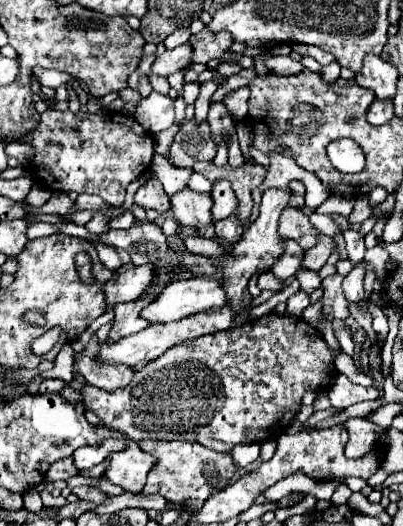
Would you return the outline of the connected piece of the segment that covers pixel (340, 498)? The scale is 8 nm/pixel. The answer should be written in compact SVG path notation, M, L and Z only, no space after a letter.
M342 483L336 488L331 500L334 502L334 505L347 505L351 493L352 491L348 488L348 486Z

